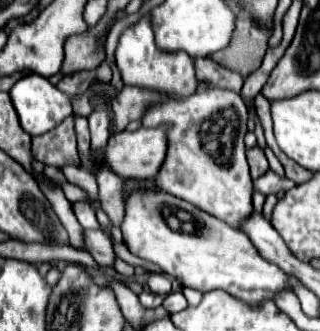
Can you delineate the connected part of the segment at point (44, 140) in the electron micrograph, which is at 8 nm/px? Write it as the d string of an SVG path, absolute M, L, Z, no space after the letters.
M67 117L61 125L31 139L31 155L43 157L43 163L63 167L77 159L77 141L73 131L73 117Z

